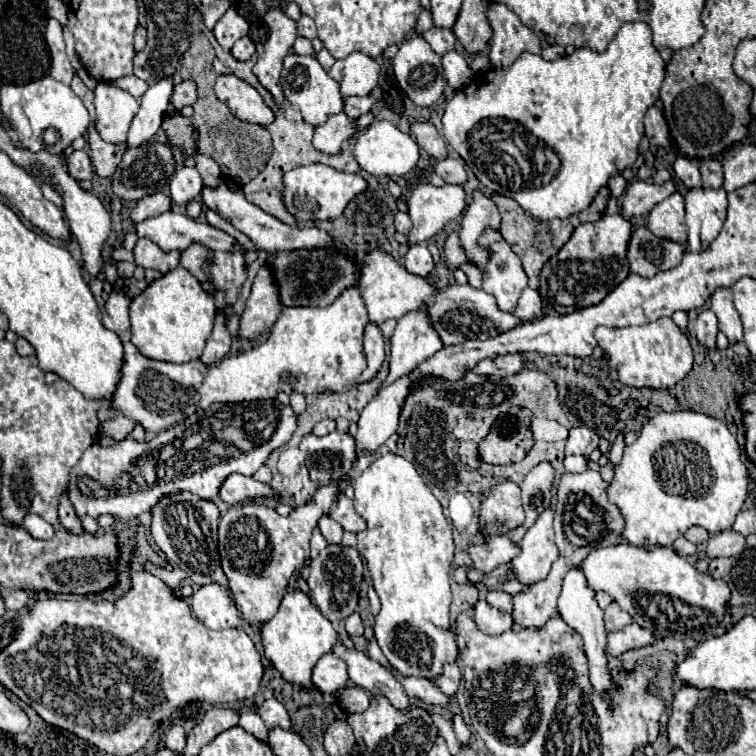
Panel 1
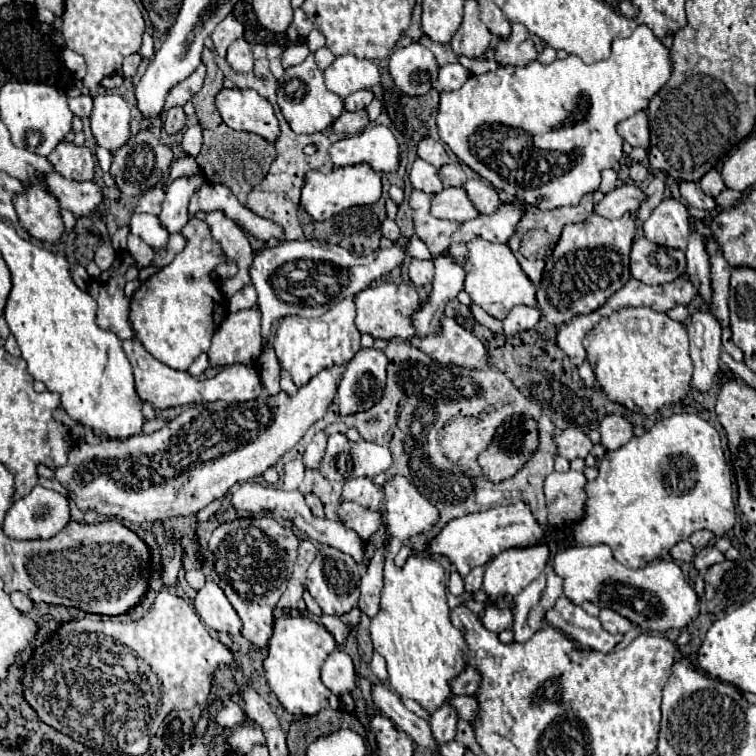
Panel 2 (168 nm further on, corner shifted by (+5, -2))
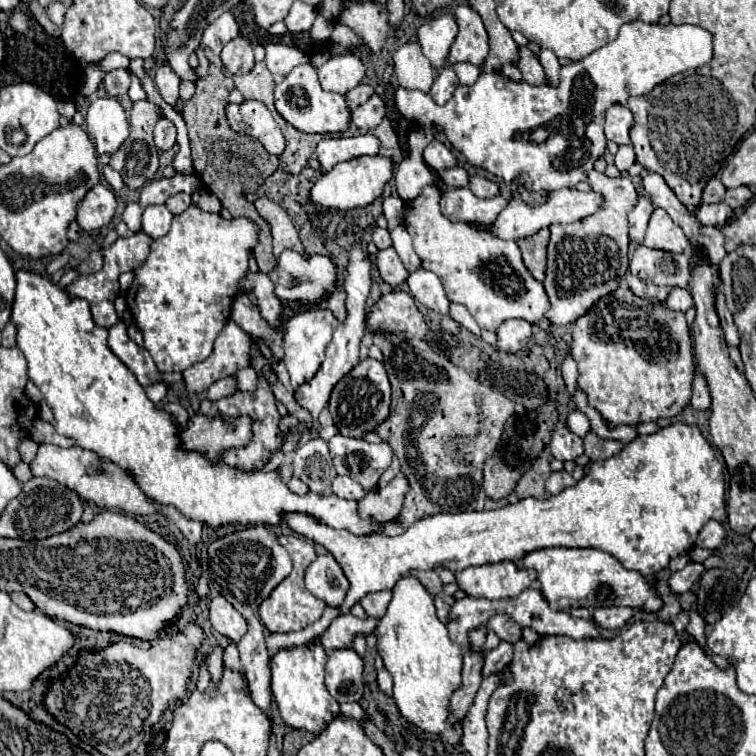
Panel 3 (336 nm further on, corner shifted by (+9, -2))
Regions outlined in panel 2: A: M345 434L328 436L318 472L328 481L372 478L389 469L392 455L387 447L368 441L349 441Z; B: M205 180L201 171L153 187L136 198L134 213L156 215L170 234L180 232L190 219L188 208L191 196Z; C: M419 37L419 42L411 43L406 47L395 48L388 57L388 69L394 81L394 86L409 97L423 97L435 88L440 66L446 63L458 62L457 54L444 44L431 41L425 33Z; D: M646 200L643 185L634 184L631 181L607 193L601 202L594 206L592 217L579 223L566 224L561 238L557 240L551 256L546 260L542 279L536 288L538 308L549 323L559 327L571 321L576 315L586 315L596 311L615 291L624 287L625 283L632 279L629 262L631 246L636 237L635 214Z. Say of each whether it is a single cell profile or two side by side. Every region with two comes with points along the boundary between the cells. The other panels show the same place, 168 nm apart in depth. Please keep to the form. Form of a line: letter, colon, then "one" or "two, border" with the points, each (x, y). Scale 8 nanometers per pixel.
A: one
B: two, border (163, 186), (164, 195), (158, 216)
C: two, border (419, 42), (430, 50), (440, 65)
D: two, border (594, 214), (613, 219), (625, 213), (632, 213), (634, 215)

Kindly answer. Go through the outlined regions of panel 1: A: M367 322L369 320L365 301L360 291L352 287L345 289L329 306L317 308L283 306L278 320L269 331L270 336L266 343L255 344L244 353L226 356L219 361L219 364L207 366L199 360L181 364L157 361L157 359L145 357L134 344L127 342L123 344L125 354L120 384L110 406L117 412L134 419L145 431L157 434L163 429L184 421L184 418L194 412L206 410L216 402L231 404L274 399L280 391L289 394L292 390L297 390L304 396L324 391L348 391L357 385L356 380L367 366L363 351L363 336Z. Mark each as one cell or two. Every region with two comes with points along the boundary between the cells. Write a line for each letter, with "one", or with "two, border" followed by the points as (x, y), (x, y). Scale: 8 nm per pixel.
A: one

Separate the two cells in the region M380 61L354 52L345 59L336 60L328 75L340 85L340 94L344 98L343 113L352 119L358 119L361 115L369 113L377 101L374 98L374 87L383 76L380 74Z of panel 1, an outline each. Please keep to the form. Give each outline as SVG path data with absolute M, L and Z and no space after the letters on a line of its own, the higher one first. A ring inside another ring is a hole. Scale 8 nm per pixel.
M354 52L345 59L336 60L328 75L340 85L340 94L343 98L351 96L365 96L374 93L383 76L380 74L380 61Z
M374 93L365 96L351 96L344 98L343 113L352 119L358 119L361 115L369 113L377 101Z

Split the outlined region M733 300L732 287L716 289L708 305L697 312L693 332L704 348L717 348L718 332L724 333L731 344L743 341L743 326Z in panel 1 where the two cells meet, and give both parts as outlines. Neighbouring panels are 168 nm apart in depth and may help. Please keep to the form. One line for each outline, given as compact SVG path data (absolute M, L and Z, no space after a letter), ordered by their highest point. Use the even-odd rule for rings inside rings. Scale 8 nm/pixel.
M724 287L712 293L707 306L718 318L719 332L724 333L731 344L736 344L743 341L743 326L733 300L732 287Z
M708 306L697 312L693 332L698 343L704 348L708 350L717 348L718 318Z

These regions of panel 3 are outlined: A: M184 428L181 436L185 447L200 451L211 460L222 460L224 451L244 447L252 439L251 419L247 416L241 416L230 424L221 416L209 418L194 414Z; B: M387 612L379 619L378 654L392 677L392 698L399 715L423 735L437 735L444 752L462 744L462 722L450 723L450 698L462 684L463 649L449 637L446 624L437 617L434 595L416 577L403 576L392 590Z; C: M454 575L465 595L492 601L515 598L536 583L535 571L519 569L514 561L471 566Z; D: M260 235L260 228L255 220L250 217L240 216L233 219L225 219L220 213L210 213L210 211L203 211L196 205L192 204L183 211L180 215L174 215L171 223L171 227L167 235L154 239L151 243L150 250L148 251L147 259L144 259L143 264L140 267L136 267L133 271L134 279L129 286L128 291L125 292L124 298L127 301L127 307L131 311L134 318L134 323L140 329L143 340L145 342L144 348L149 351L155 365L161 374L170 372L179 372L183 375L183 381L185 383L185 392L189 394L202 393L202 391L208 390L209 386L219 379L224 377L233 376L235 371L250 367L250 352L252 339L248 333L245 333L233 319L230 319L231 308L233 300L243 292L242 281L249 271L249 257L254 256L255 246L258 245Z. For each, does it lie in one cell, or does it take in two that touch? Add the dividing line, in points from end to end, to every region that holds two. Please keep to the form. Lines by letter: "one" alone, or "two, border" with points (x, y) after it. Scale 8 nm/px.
A: one
B: one
C: one
D: two, border (230, 320), (214, 338), (209, 356), (191, 364), (182, 374)

